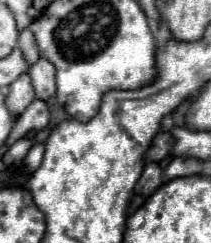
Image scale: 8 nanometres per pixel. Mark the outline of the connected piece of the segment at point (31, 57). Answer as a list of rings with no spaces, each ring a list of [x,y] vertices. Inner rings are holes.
[[[29,29],[21,31],[21,35],[19,35],[19,49],[21,49],[21,53],[23,53],[23,57],[25,57],[29,67],[39,59],[37,43],[35,43],[35,37],[33,37],[33,33]]]

